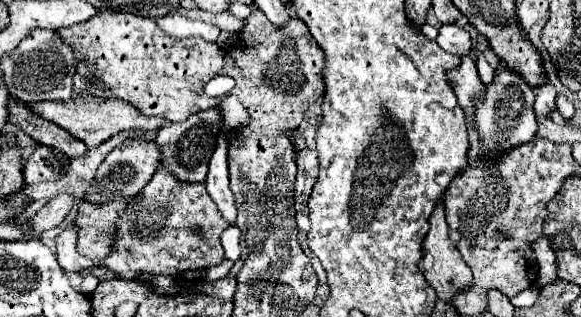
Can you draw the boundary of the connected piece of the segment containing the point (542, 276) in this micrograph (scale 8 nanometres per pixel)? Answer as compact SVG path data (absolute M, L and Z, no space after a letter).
M545 237L537 239L533 243L533 251L535 251L535 257L537 257L538 273L536 283L538 285L547 285L547 283L555 283L559 277L557 277L557 259L555 259L555 253L551 251L549 243Z

